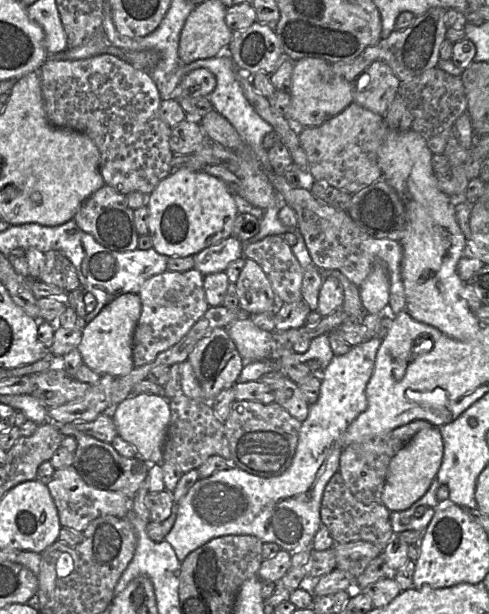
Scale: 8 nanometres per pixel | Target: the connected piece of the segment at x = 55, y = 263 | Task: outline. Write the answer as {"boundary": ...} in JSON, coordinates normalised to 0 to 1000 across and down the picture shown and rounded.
{"boundary":[[[119,407],[92,410],[92,435],[84,456],[94,463],[110,463],[143,476],[166,469],[160,448],[143,423]]]}

